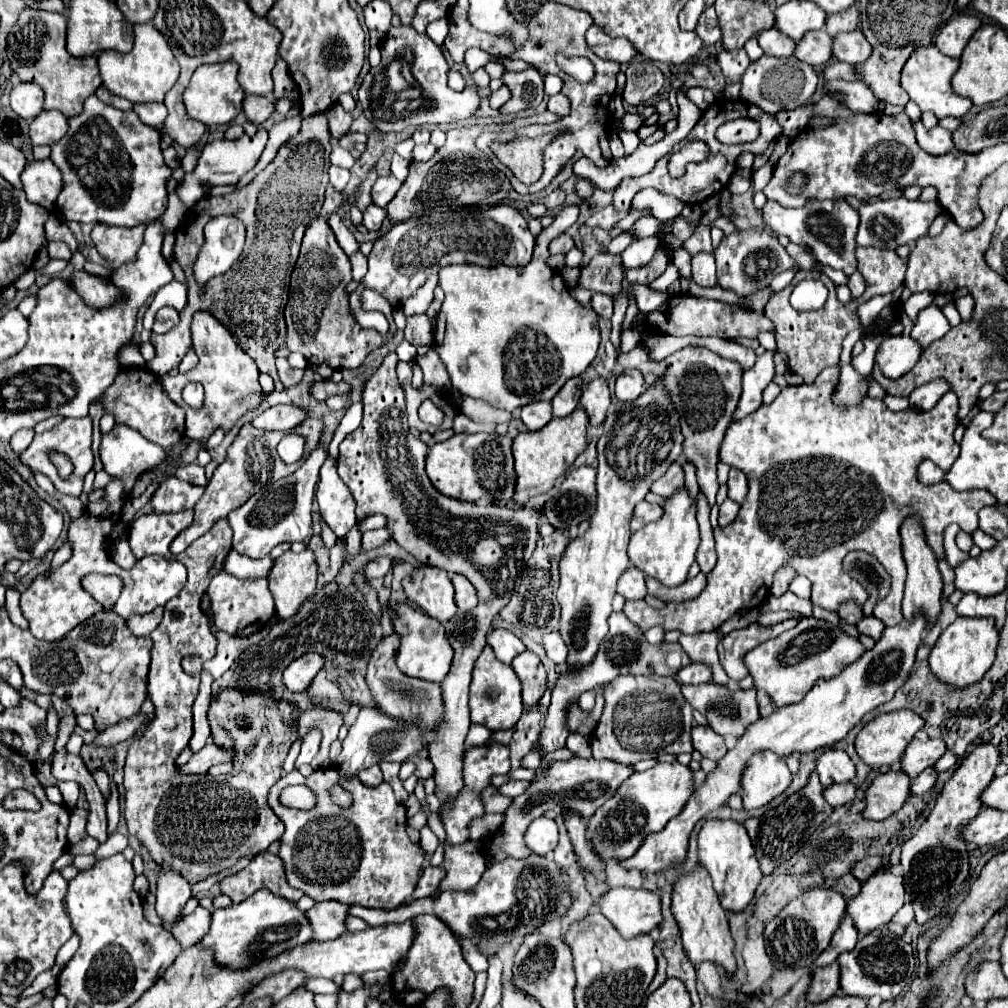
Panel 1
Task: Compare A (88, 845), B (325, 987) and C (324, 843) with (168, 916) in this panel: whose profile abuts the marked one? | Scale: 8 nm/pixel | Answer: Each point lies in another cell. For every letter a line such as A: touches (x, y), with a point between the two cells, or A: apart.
A: apart
B: apart
C: apart

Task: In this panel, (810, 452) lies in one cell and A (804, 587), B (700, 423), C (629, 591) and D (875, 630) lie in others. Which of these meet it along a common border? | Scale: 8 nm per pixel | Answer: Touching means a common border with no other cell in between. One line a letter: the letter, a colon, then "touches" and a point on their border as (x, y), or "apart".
A: touches (810, 582)
B: touches (722, 440)
C: touches (635, 600)
D: touches (879, 619)

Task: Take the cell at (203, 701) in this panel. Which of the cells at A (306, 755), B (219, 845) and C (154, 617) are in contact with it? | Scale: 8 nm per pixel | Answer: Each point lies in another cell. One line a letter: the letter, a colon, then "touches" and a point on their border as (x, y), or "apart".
A: apart
B: touches (192, 710)
C: apart

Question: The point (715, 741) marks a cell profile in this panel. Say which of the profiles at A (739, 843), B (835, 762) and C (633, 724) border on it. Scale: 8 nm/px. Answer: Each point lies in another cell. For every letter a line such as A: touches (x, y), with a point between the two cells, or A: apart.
A: apart
B: apart
C: touches (691, 737)

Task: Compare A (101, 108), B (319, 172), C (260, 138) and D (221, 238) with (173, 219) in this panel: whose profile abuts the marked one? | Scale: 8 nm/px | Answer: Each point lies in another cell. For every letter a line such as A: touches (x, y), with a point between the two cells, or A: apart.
A: touches (164, 209)
B: touches (181, 221)
C: touches (181, 199)
D: apart

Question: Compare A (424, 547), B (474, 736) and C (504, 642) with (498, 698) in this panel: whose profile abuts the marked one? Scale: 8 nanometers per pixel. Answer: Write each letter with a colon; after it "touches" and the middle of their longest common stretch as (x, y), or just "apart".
A: touches (470, 682)
B: touches (483, 726)
C: touches (496, 656)

